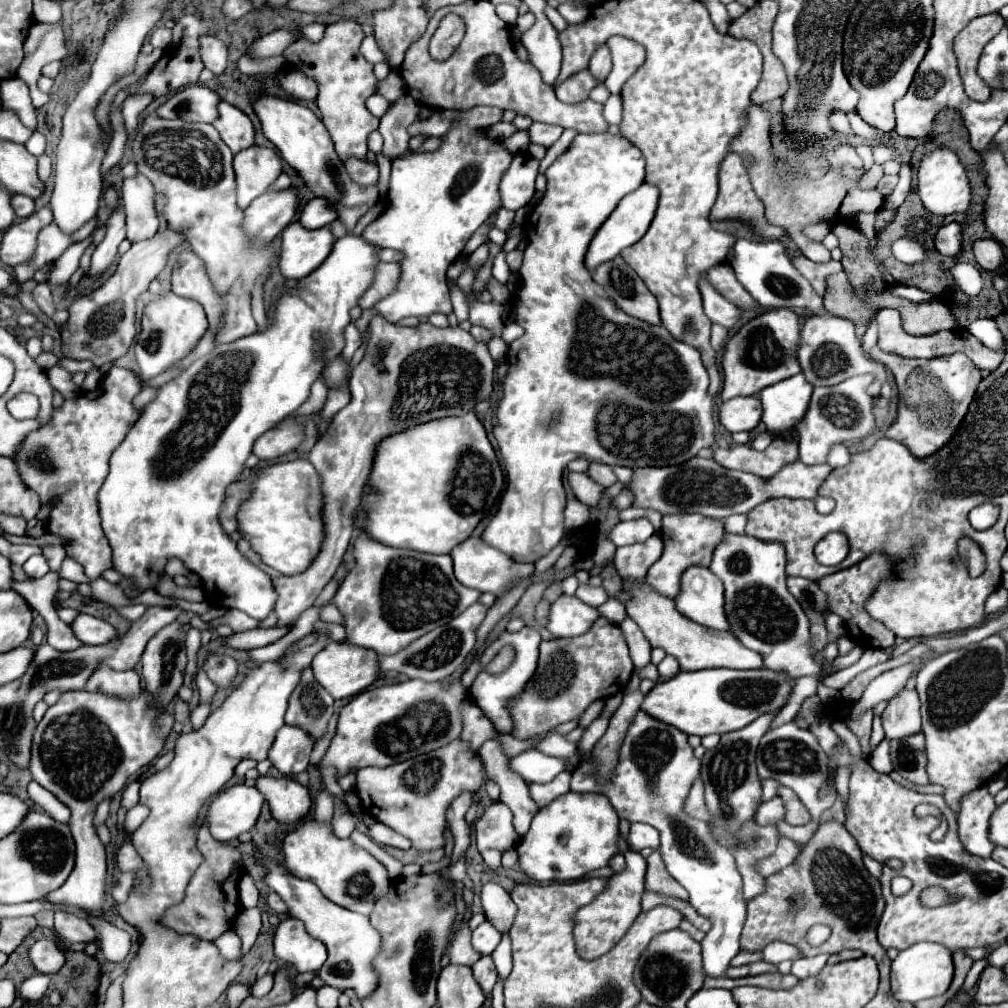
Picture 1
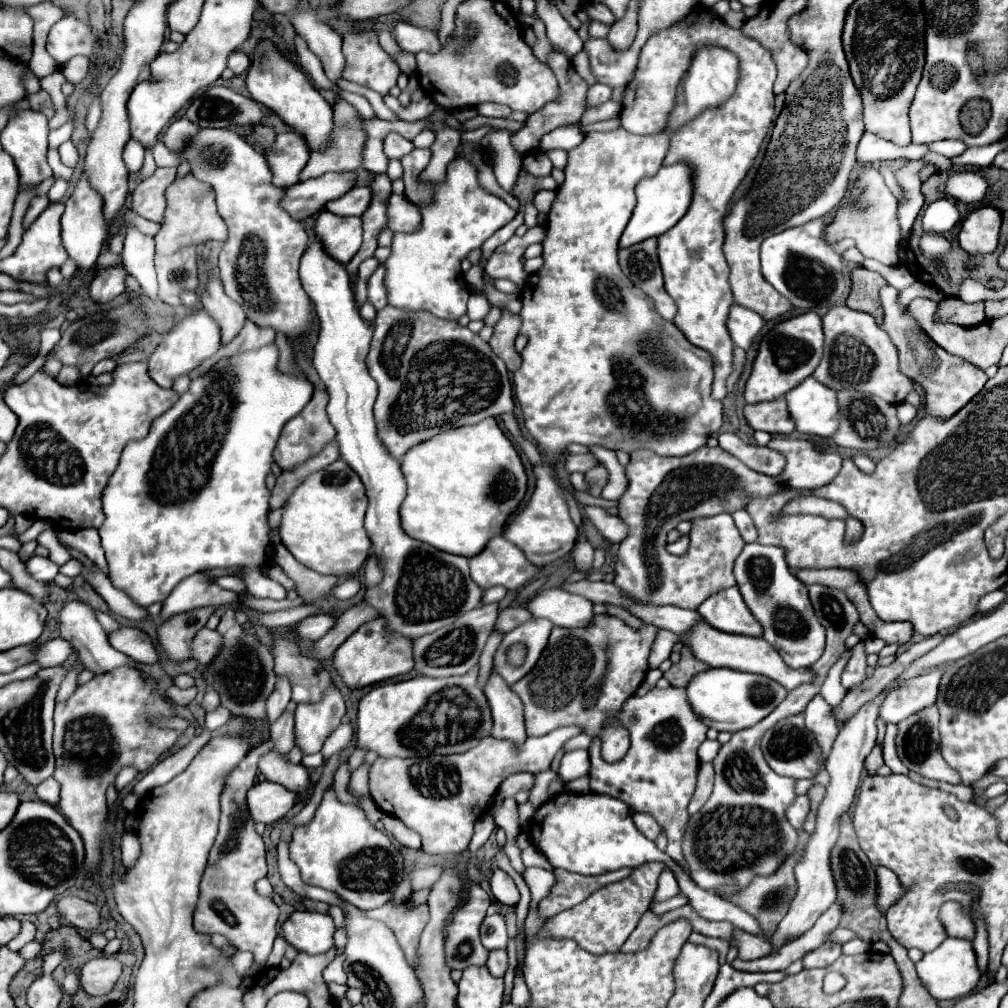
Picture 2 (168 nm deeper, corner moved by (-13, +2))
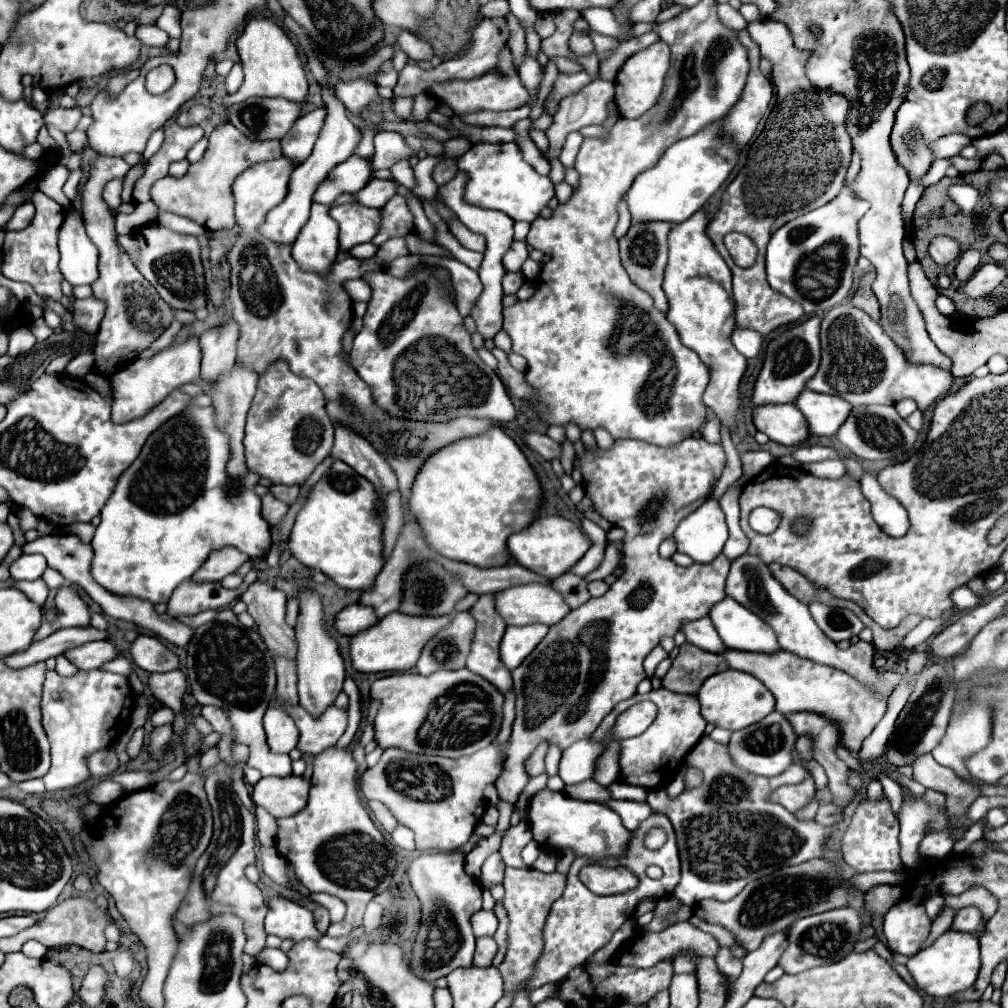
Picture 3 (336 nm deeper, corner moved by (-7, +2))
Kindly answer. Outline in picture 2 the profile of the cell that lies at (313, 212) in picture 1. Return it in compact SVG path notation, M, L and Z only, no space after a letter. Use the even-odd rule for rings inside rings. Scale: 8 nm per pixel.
M354 186L350 192L346 192L342 198L332 200L326 204L326 210L338 216L362 216L372 200L372 188L370 186Z

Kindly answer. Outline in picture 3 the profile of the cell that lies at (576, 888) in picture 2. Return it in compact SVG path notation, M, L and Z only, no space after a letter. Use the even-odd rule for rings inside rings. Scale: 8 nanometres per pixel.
M506 868L504 890L506 890L504 908L508 910L508 916L510 916L508 954L506 954L504 964L500 964L498 970L504 976L504 990L510 990L532 974L532 964L536 962L536 958L542 952L542 928L544 928L546 916L548 916L552 904L566 890L566 874L560 874L558 870L552 874L544 874L538 870Z

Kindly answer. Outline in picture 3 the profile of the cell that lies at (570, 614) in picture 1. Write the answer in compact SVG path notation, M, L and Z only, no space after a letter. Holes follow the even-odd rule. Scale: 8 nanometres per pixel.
M524 584L496 594L496 610L506 624L522 626L542 622L546 626L558 624L568 612L564 596L544 584Z

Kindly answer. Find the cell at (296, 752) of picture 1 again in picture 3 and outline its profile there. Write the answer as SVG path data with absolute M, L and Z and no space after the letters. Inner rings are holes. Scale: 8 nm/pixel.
M300 588L300 616L296 624L296 640L298 640L298 696L300 706L312 714L314 718L322 716L326 708L330 708L336 696L342 692L342 684L346 678L344 660L340 658L336 642L324 628L322 618L322 602L320 596L308 588Z

